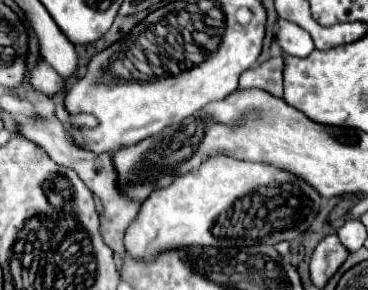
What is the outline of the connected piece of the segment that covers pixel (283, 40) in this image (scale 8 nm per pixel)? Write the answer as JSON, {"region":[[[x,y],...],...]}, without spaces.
{"region":[[[277,19],[277,26],[275,42],[282,49],[290,51],[296,57],[306,57],[314,51],[314,43],[312,43],[312,37],[308,31],[300,29],[296,23],[290,23],[284,19]]]}

